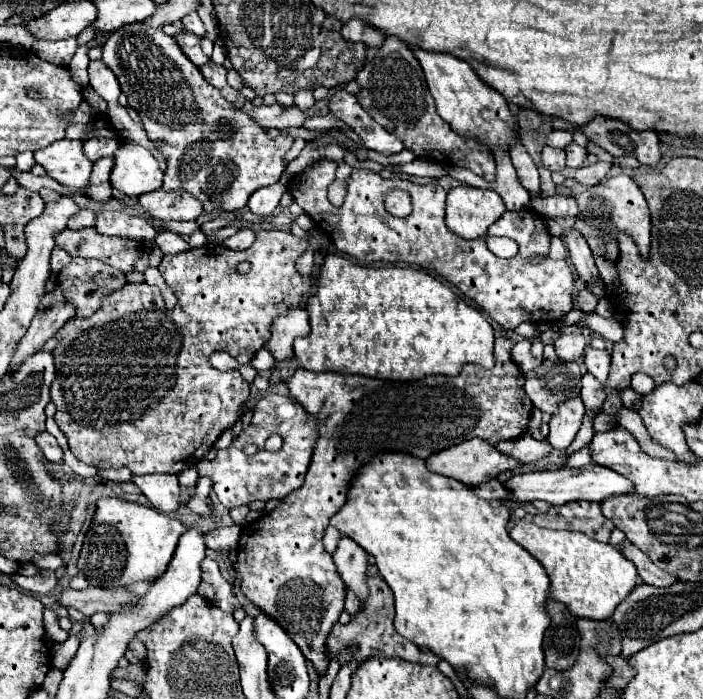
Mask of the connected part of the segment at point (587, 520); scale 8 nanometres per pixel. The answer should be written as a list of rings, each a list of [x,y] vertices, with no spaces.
[[[571,501],[565,505],[551,505],[547,513],[535,513],[531,519],[539,527],[581,531],[597,541],[607,543],[615,525],[603,517],[599,503],[595,501]]]

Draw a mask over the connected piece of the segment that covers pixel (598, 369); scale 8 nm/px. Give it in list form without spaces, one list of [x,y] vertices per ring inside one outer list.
[[[589,347],[585,353],[585,365],[589,369],[589,373],[593,373],[601,383],[607,381],[607,373],[609,373],[609,365],[611,365],[611,355],[607,351],[599,351]]]

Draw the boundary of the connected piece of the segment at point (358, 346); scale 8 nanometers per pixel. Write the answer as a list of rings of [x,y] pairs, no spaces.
[[[327,255],[321,267],[321,275],[319,275],[319,287],[317,293],[313,297],[309,297],[307,301],[307,313],[309,313],[309,325],[311,325],[311,333],[307,337],[299,337],[295,339],[295,357],[299,361],[301,367],[309,369],[309,371],[337,371],[337,373],[357,373],[357,375],[365,375],[365,377],[375,377],[375,379],[391,379],[391,381],[415,381],[415,379],[423,379],[423,377],[431,377],[431,375],[459,375],[461,367],[471,363],[471,365],[479,365],[483,369],[491,369],[493,367],[493,327],[491,323],[471,305],[467,305],[465,301],[461,301],[449,287],[445,287],[441,281],[437,281],[435,277],[431,277],[429,273],[421,271],[421,269],[411,269],[411,267],[365,267],[365,265],[357,265],[347,257],[341,255]]]

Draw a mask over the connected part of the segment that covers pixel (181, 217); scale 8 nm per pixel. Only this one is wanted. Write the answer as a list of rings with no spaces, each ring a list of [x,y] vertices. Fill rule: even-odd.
[[[157,189],[139,197],[139,205],[163,221],[193,221],[203,213],[203,205],[185,189]]]

